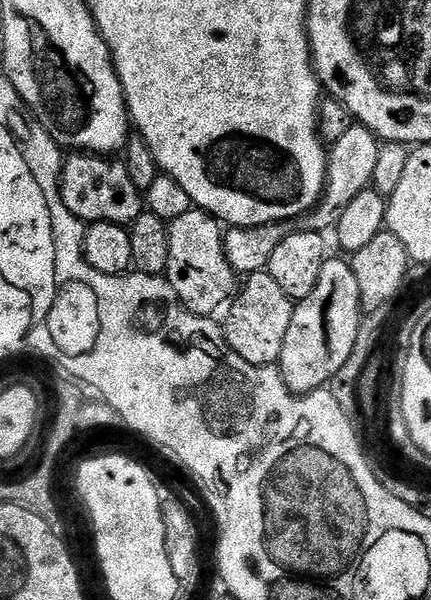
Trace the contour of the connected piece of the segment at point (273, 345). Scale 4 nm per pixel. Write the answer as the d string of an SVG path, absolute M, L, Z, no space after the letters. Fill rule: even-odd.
M266 270L253 272L245 280L248 281L245 284L243 281L242 287L235 293L227 309L228 317L222 320L224 340L228 343L229 349L246 362L272 366L279 361L282 354L286 330L290 330L294 302Z

